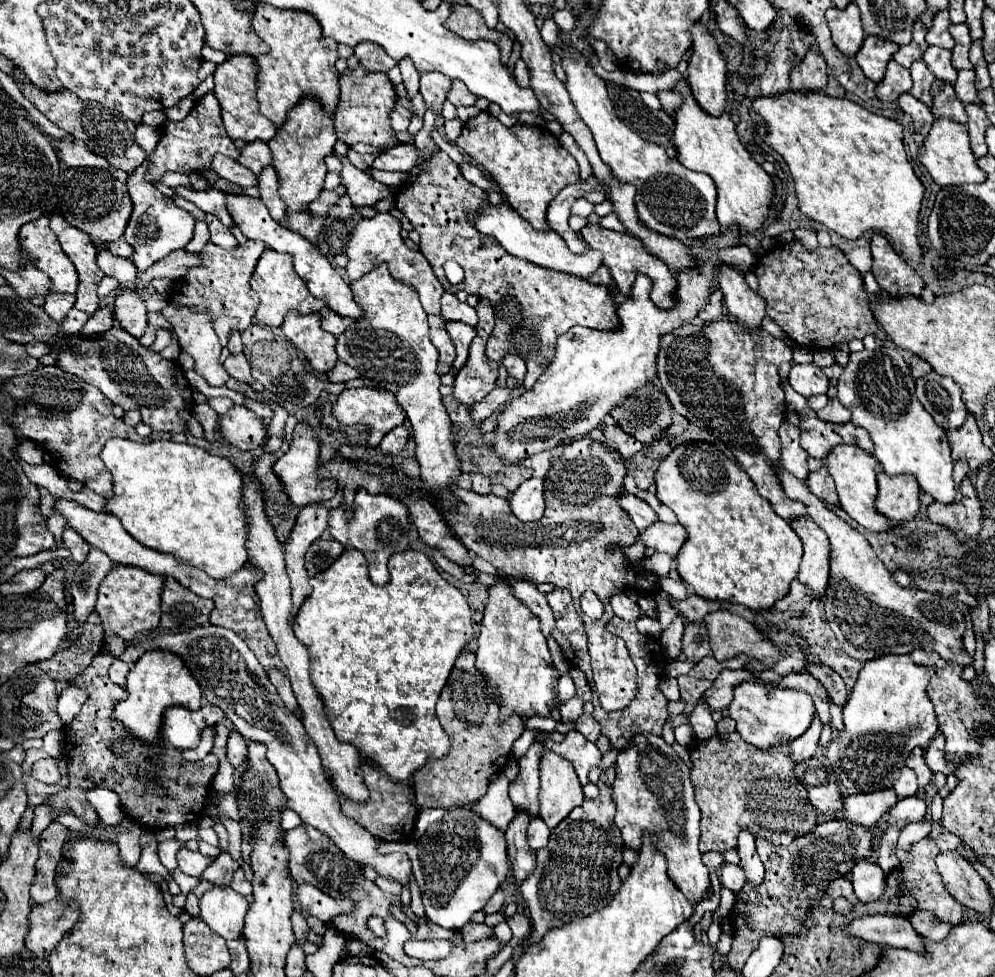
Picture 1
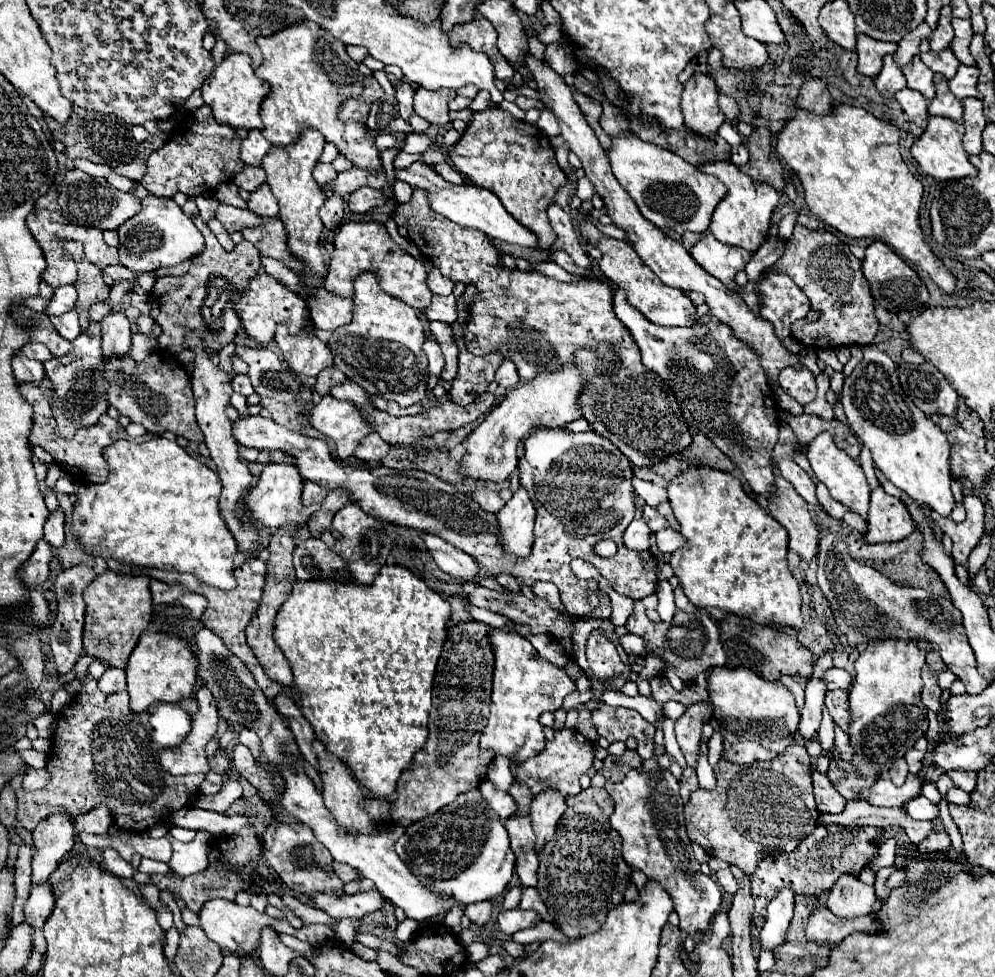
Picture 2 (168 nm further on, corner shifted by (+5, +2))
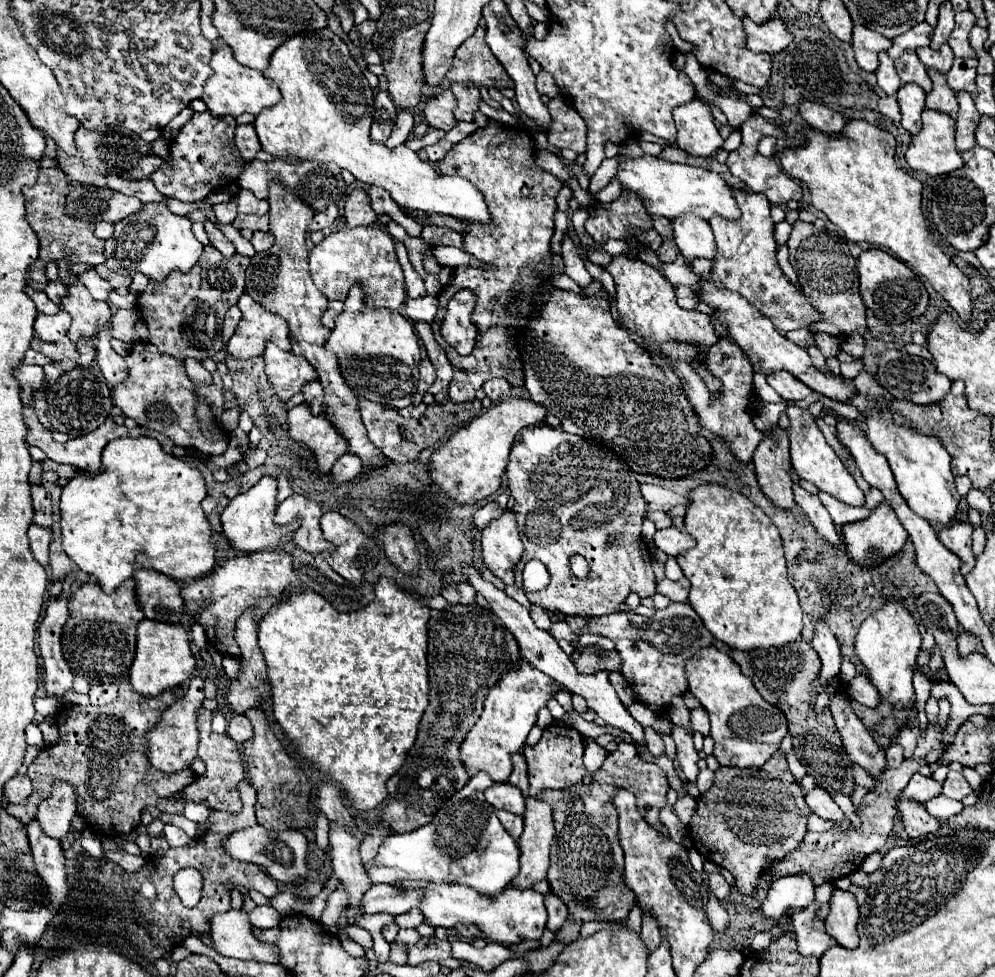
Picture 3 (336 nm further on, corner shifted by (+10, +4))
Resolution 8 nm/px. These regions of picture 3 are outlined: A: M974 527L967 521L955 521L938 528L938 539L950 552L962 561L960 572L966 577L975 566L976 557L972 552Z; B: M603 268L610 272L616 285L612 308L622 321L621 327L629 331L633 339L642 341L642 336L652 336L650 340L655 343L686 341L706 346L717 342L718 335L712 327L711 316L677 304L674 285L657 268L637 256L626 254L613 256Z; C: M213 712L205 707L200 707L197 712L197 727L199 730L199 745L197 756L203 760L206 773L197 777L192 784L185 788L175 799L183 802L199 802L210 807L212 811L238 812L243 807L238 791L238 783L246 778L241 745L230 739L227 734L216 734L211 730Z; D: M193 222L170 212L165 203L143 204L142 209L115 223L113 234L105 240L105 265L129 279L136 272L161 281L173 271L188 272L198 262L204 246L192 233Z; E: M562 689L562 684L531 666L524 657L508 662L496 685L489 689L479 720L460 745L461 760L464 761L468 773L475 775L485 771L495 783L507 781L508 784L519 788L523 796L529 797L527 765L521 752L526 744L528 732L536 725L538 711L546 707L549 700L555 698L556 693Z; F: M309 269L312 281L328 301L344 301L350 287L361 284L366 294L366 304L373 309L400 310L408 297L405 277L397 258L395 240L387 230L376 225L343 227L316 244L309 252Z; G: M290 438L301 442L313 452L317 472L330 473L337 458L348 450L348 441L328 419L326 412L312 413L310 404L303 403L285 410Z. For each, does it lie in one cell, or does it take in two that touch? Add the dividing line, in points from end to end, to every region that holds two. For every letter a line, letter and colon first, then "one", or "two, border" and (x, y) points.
A: one
B: one
C: one
D: one
E: two, border (520, 753), (516, 752), (511, 757), (512, 771), (506, 778), (507, 780)
F: one
G: one

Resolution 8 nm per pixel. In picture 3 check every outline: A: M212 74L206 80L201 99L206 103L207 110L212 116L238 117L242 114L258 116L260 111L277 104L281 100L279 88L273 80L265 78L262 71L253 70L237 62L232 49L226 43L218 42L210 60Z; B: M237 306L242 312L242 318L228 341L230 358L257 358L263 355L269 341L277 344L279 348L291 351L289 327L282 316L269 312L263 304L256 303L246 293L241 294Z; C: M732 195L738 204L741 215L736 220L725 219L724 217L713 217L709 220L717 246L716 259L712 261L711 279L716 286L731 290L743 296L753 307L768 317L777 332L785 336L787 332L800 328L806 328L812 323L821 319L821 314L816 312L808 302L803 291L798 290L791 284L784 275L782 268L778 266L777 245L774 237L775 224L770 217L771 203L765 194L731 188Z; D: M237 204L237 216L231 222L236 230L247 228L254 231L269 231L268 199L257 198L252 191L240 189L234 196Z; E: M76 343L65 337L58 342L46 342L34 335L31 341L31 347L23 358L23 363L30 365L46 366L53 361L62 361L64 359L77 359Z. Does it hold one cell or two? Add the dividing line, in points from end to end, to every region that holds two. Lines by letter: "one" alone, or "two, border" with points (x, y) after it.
A: one
B: one
C: one
D: two, border (238, 213), (253, 213), (268, 215)
E: two, border (31, 347), (41, 351), (52, 361)

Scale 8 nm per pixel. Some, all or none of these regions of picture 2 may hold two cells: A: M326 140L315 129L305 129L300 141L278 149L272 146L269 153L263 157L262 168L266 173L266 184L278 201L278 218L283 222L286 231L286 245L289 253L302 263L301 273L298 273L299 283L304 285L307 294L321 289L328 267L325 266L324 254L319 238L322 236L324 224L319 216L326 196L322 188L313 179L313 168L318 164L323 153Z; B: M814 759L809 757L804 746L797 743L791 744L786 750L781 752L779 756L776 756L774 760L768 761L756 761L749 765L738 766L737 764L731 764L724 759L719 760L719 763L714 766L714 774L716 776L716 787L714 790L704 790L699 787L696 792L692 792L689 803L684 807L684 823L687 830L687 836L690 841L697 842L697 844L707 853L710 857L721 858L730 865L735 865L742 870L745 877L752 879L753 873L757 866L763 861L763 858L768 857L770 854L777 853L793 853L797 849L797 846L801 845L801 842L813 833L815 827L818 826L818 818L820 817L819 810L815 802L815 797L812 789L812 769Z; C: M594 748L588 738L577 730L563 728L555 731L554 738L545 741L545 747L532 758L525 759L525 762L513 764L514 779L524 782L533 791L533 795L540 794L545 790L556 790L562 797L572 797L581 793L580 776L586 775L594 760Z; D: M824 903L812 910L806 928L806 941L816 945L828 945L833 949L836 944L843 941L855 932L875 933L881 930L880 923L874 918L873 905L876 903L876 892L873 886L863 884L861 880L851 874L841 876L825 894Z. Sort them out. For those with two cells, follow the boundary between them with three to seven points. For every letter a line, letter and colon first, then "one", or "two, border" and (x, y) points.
A: one
B: one
C: one
D: two, border (824, 902), (839, 917), (851, 918), (872, 913)

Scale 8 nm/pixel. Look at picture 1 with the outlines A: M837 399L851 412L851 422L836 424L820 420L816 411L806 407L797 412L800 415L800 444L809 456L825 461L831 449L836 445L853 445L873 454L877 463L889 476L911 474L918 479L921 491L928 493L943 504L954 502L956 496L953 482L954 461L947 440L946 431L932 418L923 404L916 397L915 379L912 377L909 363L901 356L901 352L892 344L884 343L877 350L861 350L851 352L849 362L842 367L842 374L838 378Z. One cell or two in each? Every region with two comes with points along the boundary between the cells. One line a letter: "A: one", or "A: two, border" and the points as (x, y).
A: two, border (851, 421), (867, 431), (873, 444), (873, 453)

